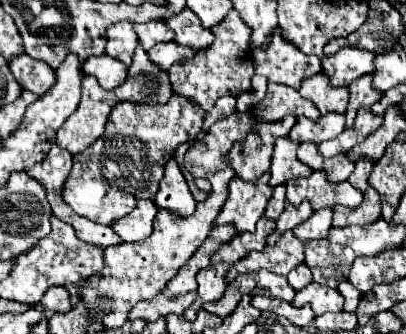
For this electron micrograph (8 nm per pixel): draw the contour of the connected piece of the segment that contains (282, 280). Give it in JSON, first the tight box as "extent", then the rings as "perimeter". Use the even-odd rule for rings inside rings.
{"extent":[204,271,296,317],"perimeter":[[[270,271],[244,273],[244,275],[238,275],[226,287],[226,293],[222,299],[218,299],[216,303],[204,303],[204,309],[218,315],[218,317],[226,317],[236,309],[242,295],[278,297],[278,299],[284,299],[290,303],[296,293],[292,291],[292,287],[288,287],[286,277],[282,277],[282,275],[272,275]]]}

